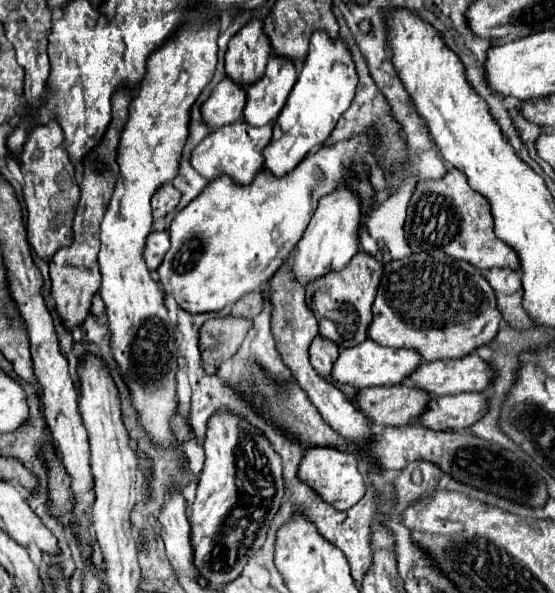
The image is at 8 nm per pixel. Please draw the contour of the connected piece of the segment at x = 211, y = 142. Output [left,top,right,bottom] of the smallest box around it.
[192,122,274,184]

